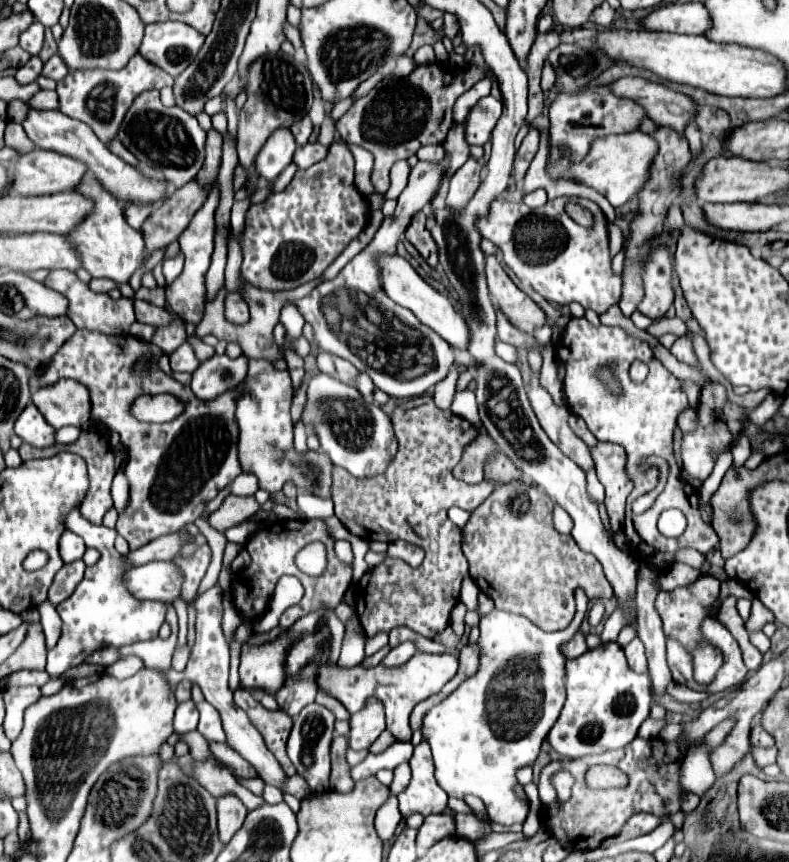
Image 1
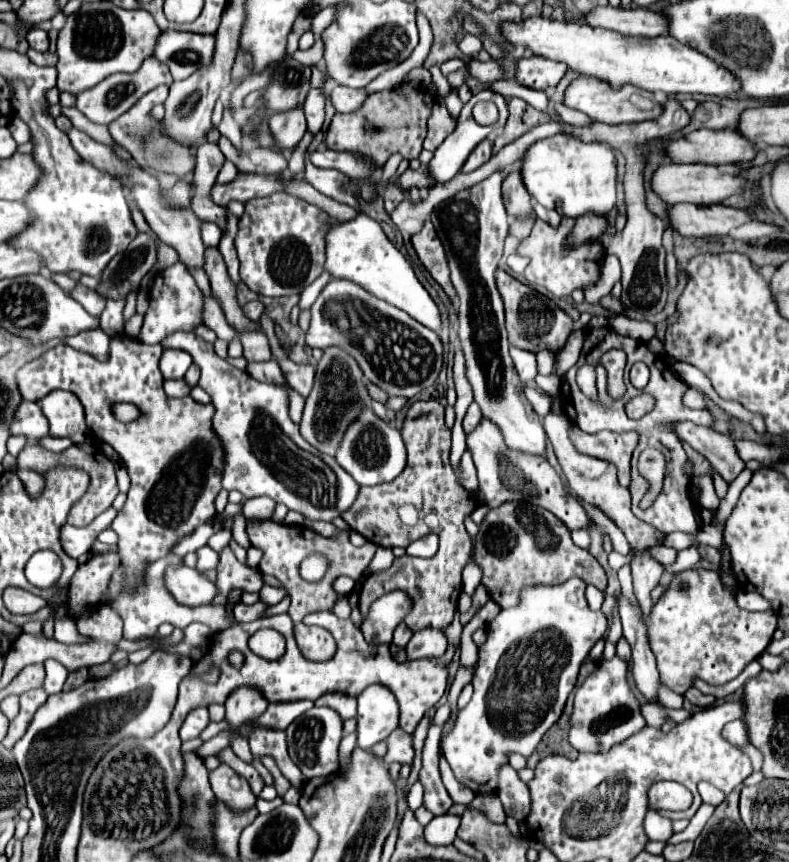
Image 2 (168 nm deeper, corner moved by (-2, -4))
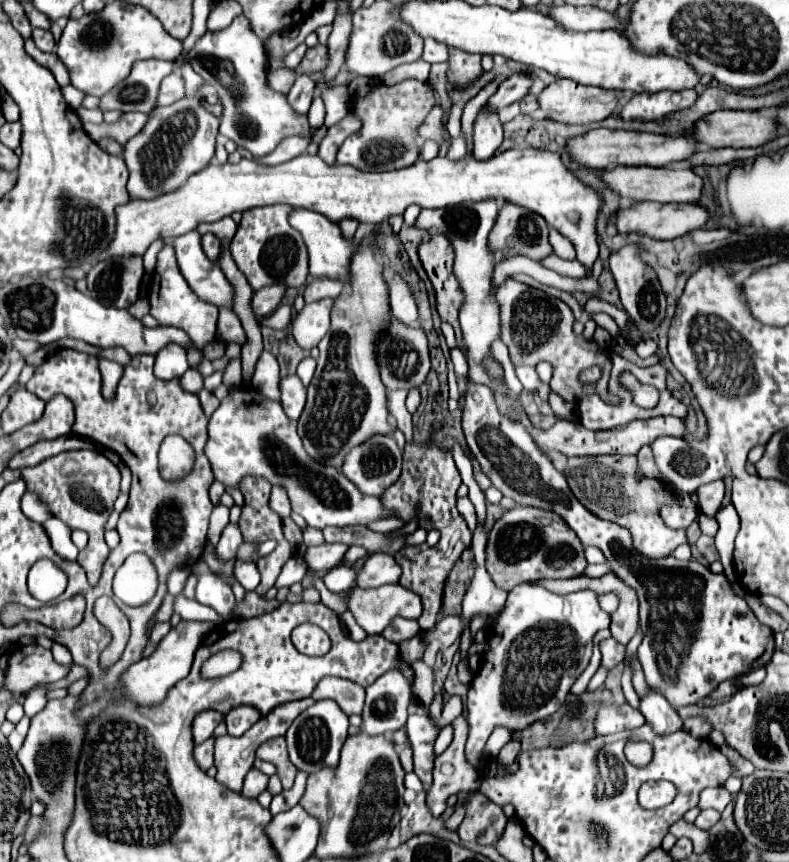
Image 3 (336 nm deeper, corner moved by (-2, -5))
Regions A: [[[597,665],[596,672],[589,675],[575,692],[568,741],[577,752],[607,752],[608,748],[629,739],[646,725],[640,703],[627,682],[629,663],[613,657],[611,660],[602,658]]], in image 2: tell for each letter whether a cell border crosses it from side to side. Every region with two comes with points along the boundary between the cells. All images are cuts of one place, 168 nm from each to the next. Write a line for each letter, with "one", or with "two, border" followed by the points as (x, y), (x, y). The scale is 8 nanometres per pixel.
A: one

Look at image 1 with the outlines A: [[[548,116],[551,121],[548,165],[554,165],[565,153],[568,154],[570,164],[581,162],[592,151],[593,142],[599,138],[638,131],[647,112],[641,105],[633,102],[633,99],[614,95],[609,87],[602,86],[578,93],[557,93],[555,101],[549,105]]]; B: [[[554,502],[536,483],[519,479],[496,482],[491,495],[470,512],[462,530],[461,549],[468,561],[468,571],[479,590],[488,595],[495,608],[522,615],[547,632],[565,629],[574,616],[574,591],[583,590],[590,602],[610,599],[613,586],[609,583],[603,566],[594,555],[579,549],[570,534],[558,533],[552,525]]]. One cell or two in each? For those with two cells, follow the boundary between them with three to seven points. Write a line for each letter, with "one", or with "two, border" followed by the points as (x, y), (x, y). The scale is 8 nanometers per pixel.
A: one
B: one

